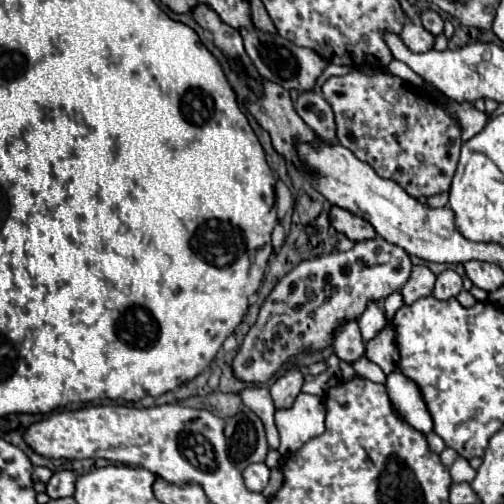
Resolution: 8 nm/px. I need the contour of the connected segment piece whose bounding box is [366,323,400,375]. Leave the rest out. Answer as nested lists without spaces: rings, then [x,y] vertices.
[[[388,323],[388,327],[384,327],[376,339],[366,343],[366,355],[370,361],[380,365],[386,375],[396,369],[400,355],[396,355],[396,343],[392,343],[392,323]]]

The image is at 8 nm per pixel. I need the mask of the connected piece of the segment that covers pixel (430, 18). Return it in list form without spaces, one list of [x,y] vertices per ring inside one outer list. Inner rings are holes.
[[[424,9],[420,17],[422,17],[422,25],[424,25],[432,35],[440,35],[440,33],[442,33],[444,21],[442,21],[442,17],[440,17],[436,11],[432,11],[432,9]]]

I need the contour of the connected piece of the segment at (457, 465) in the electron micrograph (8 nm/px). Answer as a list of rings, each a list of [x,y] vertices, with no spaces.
[[[458,457],[454,461],[454,465],[450,467],[450,475],[452,475],[452,481],[454,483],[462,483],[462,481],[472,481],[476,477],[476,469],[470,467],[470,463],[464,459],[464,457]]]

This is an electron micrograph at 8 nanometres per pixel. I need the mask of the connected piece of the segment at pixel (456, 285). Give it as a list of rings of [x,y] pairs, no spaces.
[[[446,269],[438,275],[436,287],[434,287],[436,299],[450,299],[450,297],[456,297],[460,291],[462,291],[462,277],[456,271]]]

